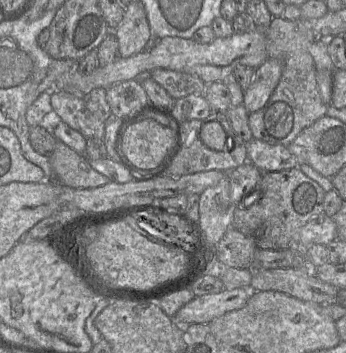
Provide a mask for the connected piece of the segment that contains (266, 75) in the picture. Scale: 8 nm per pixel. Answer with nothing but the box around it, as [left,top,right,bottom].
[244,58,283,113]

